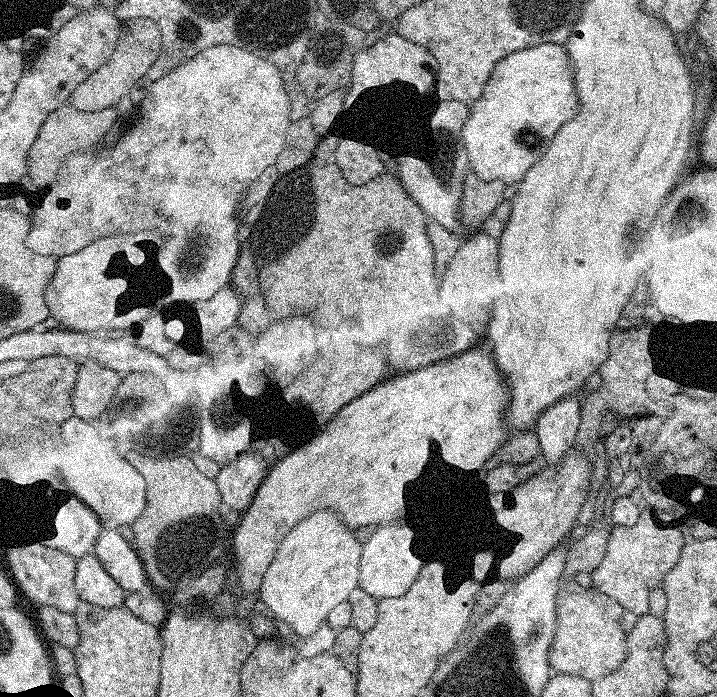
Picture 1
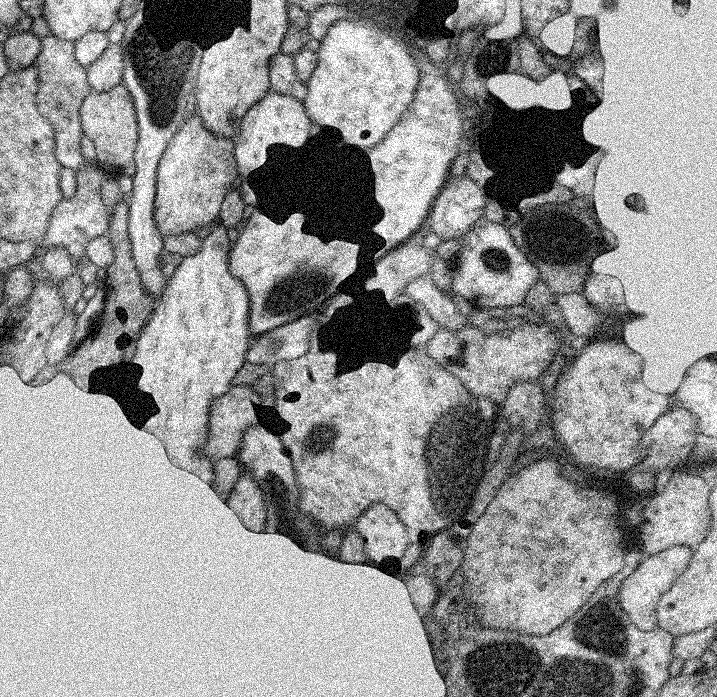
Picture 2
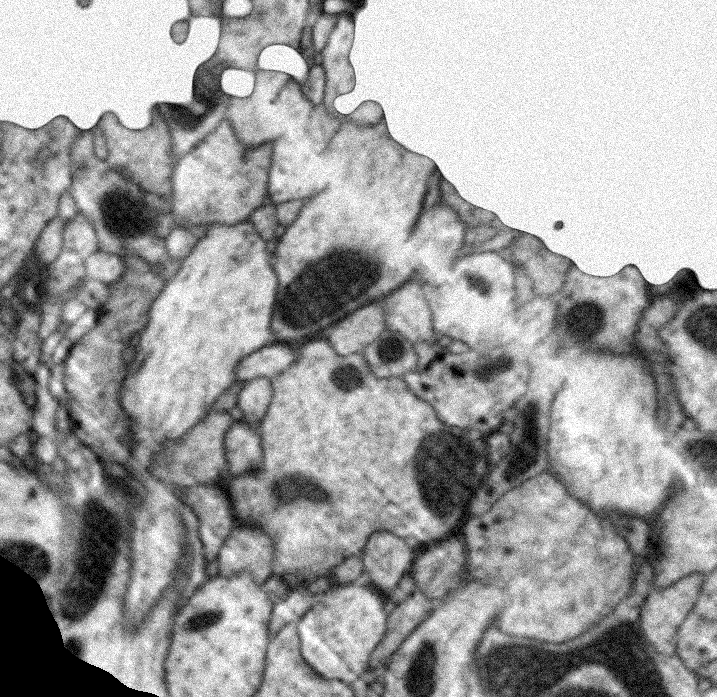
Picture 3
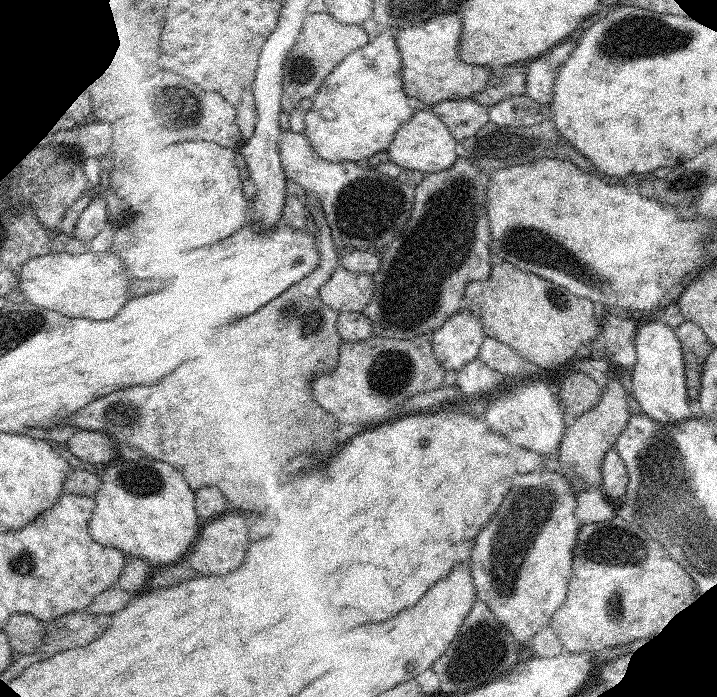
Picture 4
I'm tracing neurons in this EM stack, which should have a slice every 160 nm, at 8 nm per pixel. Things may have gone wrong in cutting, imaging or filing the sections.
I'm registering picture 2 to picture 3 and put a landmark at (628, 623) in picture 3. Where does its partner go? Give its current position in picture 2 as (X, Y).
(611, 600)

